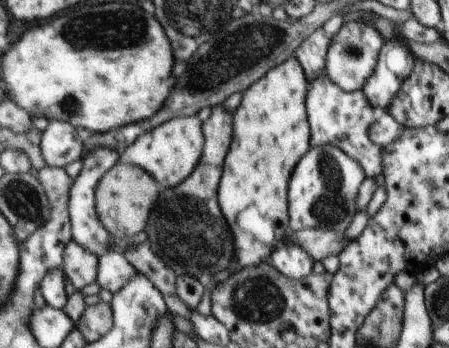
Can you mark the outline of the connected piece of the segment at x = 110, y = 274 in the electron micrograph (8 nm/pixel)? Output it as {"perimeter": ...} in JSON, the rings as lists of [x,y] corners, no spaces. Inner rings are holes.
{"perimeter":[[[111,251],[98,257],[96,281],[101,289],[117,292],[135,273],[136,268],[123,253]]]}

